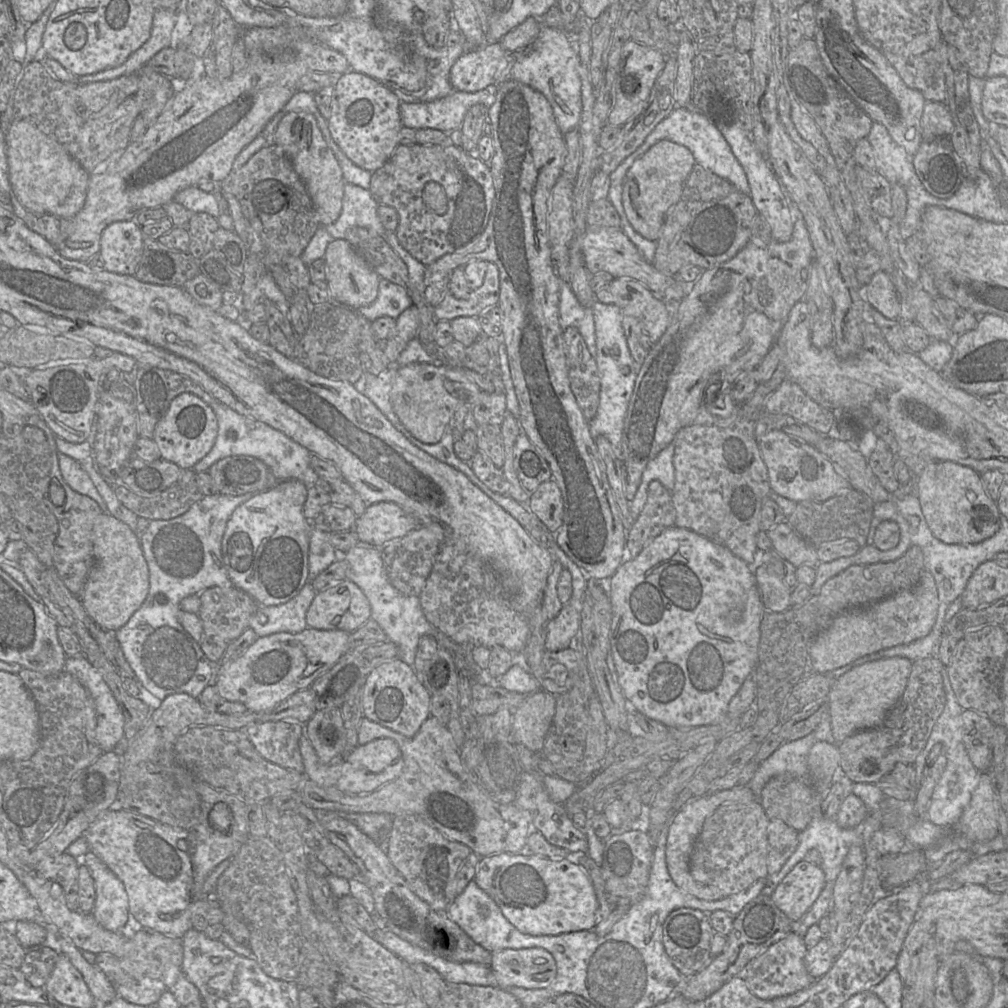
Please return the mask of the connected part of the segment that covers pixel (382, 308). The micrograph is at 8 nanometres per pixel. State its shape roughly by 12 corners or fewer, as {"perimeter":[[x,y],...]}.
{"perimeter":[[380,278],[376,300],[355,311],[372,322],[396,319],[413,302],[406,288]]}

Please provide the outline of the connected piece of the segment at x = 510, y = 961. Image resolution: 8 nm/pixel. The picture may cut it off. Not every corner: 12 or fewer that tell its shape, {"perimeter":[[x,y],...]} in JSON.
{"perimeter":[[544,948],[502,949],[489,967],[500,988],[542,989],[556,977]]}

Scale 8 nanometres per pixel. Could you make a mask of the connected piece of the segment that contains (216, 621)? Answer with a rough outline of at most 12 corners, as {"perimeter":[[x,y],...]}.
{"perimeter":[[235,587],[198,596],[199,646],[216,664],[260,605]]}

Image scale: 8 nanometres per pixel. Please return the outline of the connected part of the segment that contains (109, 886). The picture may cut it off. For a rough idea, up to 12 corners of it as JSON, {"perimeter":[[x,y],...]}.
{"perimeter":[[90,850],[80,860],[95,883],[92,915],[119,932],[129,916],[122,881]]}

